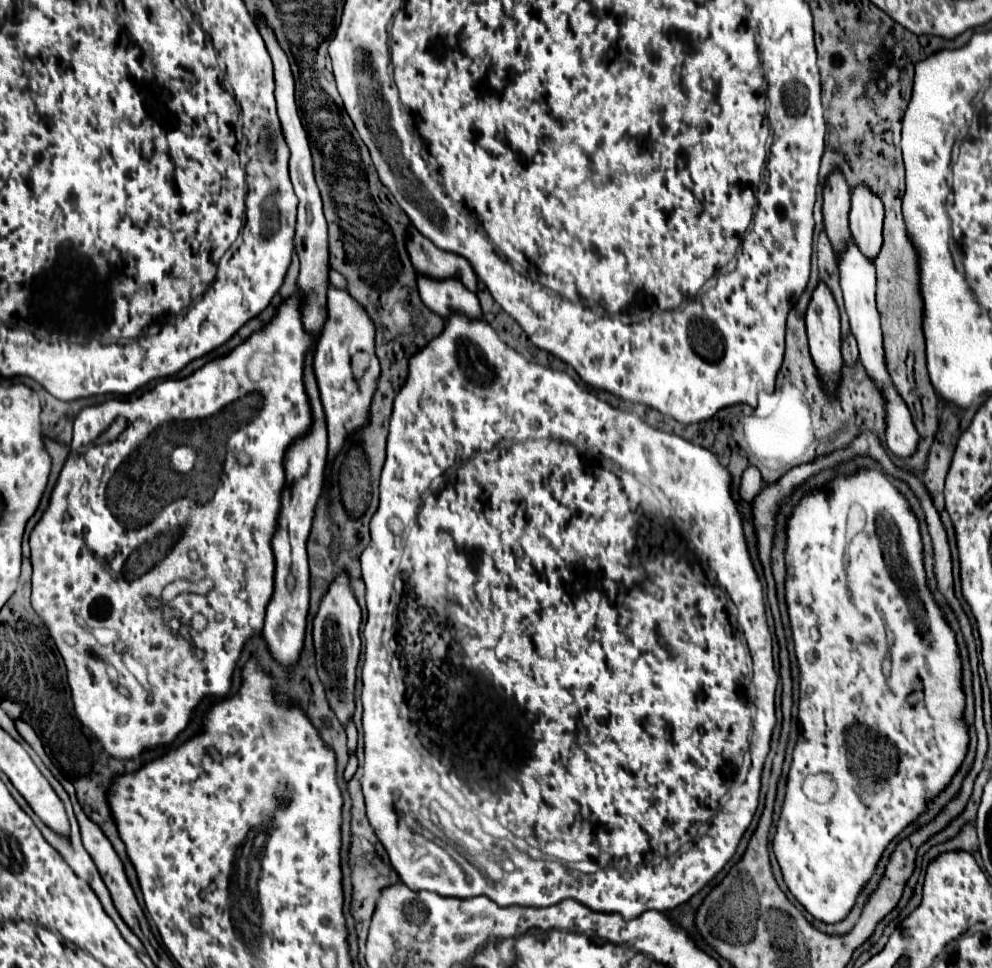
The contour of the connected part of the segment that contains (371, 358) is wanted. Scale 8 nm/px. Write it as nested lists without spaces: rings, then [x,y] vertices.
[[[334,286],[328,288],[328,324],[316,346],[314,374],[320,388],[320,400],[328,426],[328,458],[344,446],[344,440],[368,422],[368,410],[376,392],[380,364],[374,354],[374,324],[368,314],[348,296],[348,292]]]

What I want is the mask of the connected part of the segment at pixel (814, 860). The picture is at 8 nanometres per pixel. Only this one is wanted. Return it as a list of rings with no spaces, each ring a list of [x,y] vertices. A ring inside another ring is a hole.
[[[860,468],[854,474],[836,476],[834,490],[820,488],[820,490],[806,492],[802,496],[802,500],[792,508],[792,514],[786,520],[786,552],[784,554],[786,554],[786,606],[788,606],[792,640],[794,640],[794,650],[796,650],[798,670],[800,670],[800,702],[798,702],[800,740],[794,748],[794,758],[792,758],[792,766],[790,766],[788,782],[786,782],[786,798],[784,798],[782,814],[776,822],[772,850],[776,854],[782,878],[786,882],[788,890],[792,892],[792,896],[816,920],[820,920],[824,924],[838,924],[850,914],[850,910],[856,904],[856,898],[860,896],[864,886],[874,876],[874,870],[876,870],[886,846],[906,826],[914,824],[926,812],[928,802],[946,790],[946,786],[952,782],[954,774],[958,772],[958,768],[962,766],[962,762],[966,758],[970,736],[968,736],[968,726],[964,722],[966,700],[964,700],[964,690],[962,690],[962,660],[960,660],[960,652],[958,652],[958,644],[956,644],[956,634],[948,626],[942,608],[938,606],[938,602],[934,600],[934,594],[928,588],[926,570],[924,570],[924,544],[922,544],[922,536],[920,536],[918,518],[912,512],[910,502],[898,492],[898,488],[894,488],[888,482],[888,478],[880,470]],[[852,504],[858,504],[866,516],[864,528],[856,534],[852,534],[848,530],[848,512],[850,512]],[[916,692],[922,694],[922,702],[918,706],[910,708],[908,696],[916,694]],[[808,774],[828,776],[828,784],[832,784],[832,792],[828,792],[828,800],[810,800],[802,792],[802,784],[804,784]],[[860,778],[866,780],[866,784],[862,784],[862,796],[856,796],[856,780],[860,780]]]

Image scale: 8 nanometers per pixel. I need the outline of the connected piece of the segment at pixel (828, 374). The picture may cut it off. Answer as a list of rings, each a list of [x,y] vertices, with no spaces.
[[[820,282],[816,290],[812,292],[812,300],[806,310],[806,328],[808,328],[808,342],[810,342],[810,352],[814,358],[814,364],[822,376],[822,380],[836,380],[836,372],[840,372],[842,356],[840,356],[840,310],[836,306],[836,300],[828,286]]]

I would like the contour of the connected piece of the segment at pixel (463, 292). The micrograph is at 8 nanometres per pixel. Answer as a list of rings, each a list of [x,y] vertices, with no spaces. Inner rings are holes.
[[[428,276],[416,278],[422,302],[438,316],[450,316],[452,308],[464,312],[468,318],[482,318],[482,310],[474,292],[468,292],[458,280],[432,280]]]

